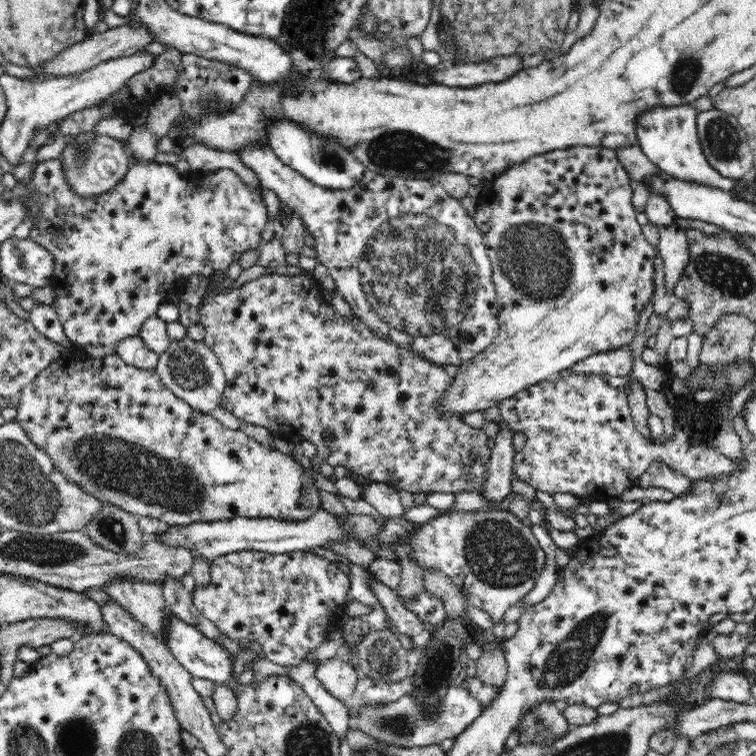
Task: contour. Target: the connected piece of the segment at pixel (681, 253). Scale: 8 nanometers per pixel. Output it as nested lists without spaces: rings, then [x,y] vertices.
[[[673,223],[662,228],[659,243],[656,246],[663,260],[665,284],[672,299],[677,280],[681,277],[685,264],[689,261],[687,238],[684,227],[679,223]]]

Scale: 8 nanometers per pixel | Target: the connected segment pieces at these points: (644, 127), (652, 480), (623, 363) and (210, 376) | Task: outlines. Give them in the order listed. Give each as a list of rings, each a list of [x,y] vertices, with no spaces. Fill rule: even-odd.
[[[691,103],[675,107],[658,105],[641,112],[635,120],[637,145],[652,164],[672,178],[731,192],[737,182],[730,178],[724,178],[718,171],[710,167],[708,158],[702,151],[697,133],[697,114],[698,111]]]
[[[654,462],[642,476],[640,476],[640,488],[663,488],[671,490],[675,496],[688,494],[692,490],[692,480],[677,470],[672,470],[669,466],[661,462]]]
[[[624,344],[610,352],[592,354],[568,369],[570,374],[609,374],[610,376],[628,376],[632,372],[633,358],[629,344]]]
[[[191,338],[171,341],[168,350],[164,350],[158,356],[155,371],[166,387],[192,408],[210,414],[214,408],[222,407],[224,388],[226,388],[225,374],[218,357],[204,341],[196,342]]]

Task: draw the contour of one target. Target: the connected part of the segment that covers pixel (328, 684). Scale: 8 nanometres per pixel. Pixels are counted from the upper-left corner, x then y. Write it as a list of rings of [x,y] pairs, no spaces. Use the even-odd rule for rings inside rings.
[[[339,655],[330,660],[318,662],[315,676],[334,698],[345,703],[353,697],[355,686],[362,679],[359,670]]]

